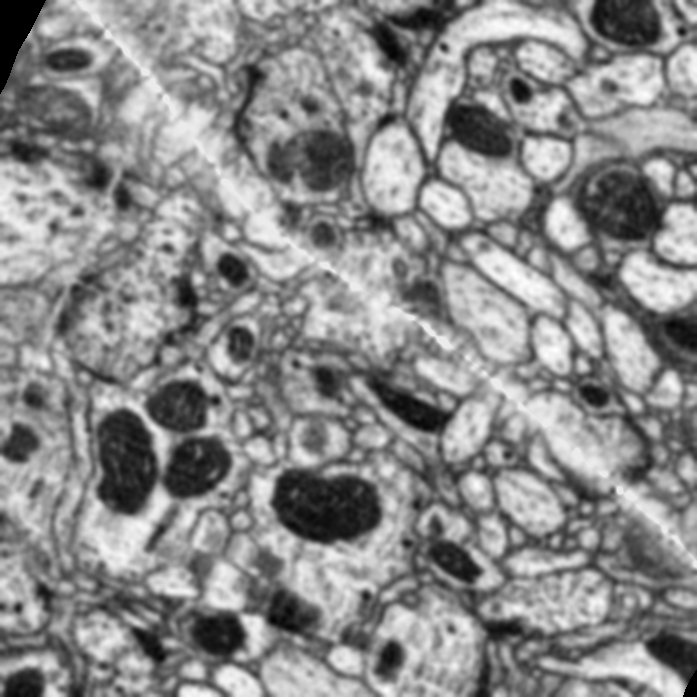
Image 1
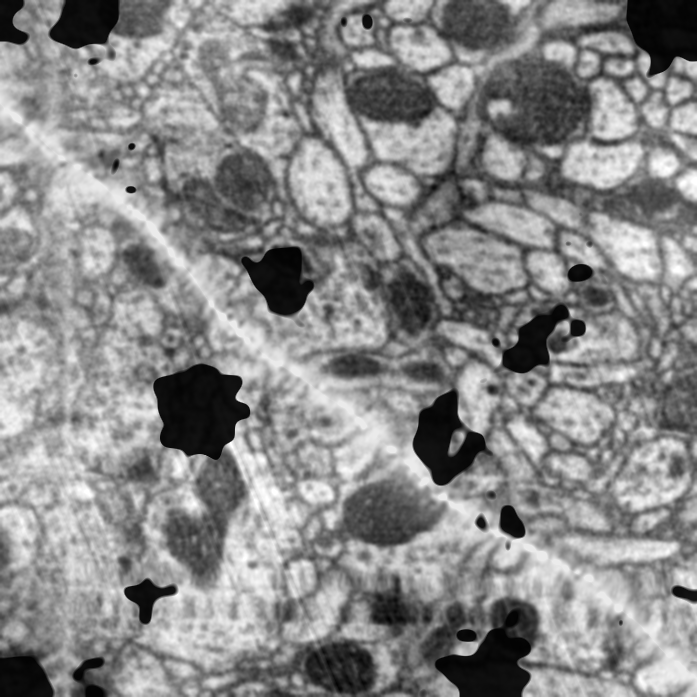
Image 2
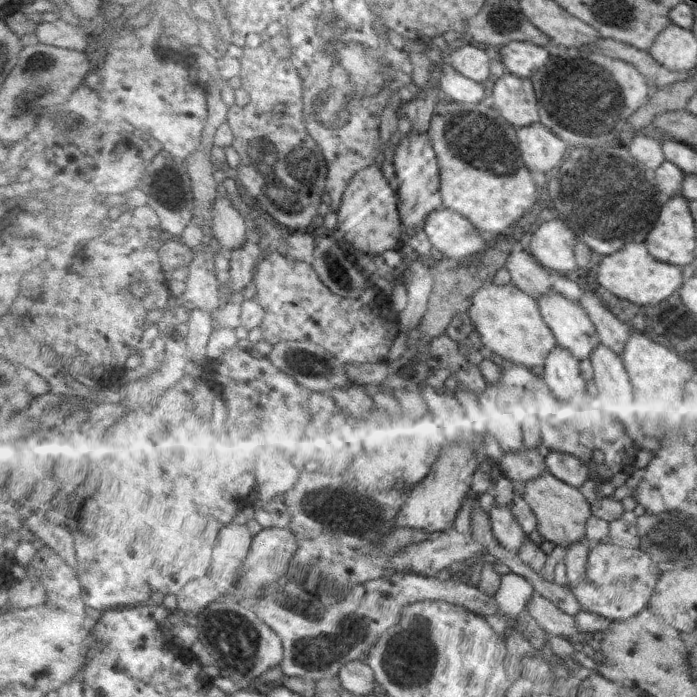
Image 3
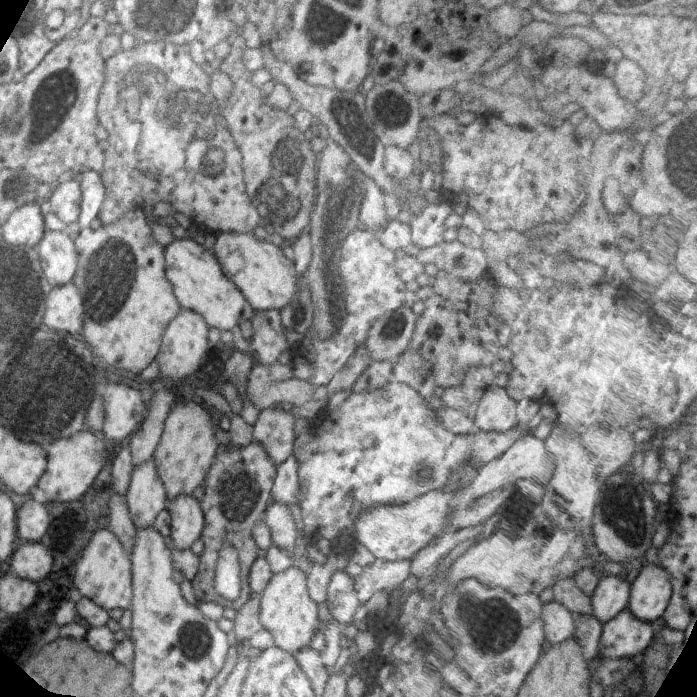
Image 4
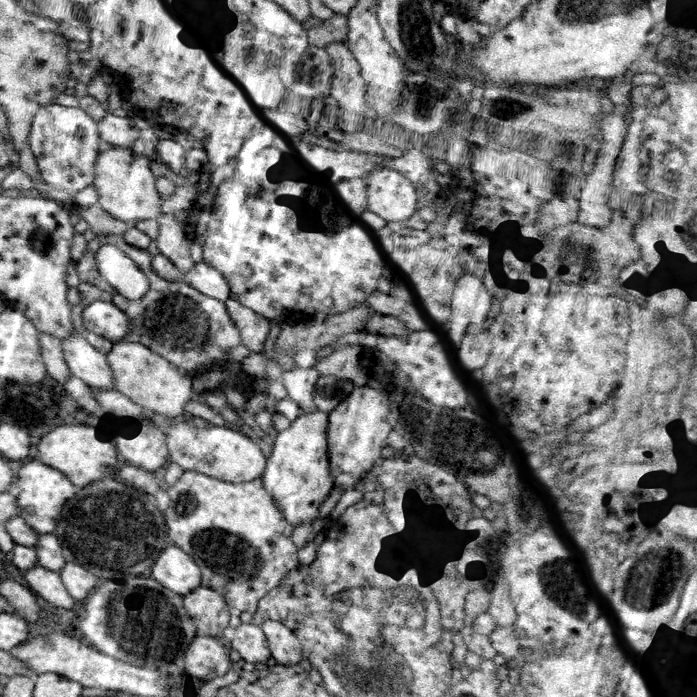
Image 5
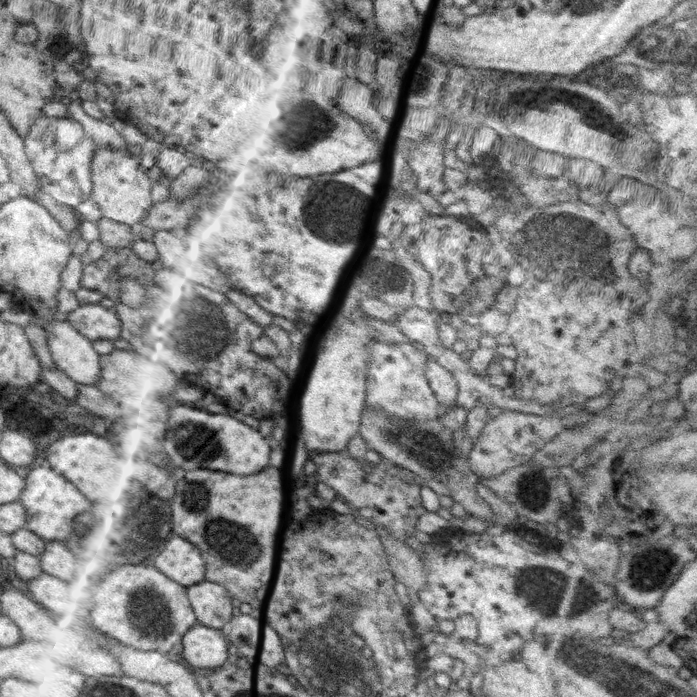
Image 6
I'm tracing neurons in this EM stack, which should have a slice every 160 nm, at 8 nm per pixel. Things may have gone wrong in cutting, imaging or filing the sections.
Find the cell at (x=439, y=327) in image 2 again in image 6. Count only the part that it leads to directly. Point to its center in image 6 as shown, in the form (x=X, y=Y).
(x=173, y=256)

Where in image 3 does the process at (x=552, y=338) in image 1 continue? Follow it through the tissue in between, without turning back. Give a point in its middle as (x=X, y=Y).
(x=562, y=373)

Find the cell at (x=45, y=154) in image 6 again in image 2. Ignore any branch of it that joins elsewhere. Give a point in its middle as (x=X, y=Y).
(x=659, y=474)

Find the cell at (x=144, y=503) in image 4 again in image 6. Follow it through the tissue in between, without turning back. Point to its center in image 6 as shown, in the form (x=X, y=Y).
(x=73, y=356)

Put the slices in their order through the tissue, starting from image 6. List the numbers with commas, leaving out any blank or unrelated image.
6, 5, 4, 3, 2, 1

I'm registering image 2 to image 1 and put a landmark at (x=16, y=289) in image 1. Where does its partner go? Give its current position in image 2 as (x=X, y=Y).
(x=21, y=430)

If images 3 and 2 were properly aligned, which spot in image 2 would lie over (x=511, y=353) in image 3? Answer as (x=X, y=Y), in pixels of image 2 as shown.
(x=503, y=284)

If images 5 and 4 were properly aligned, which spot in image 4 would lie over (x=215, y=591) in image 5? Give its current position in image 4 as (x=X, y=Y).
(x=77, y=268)

